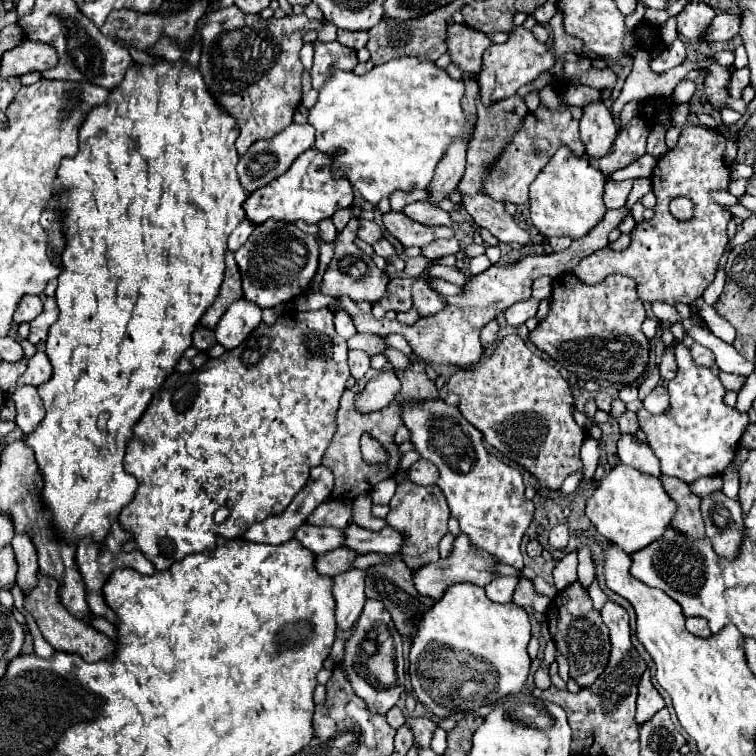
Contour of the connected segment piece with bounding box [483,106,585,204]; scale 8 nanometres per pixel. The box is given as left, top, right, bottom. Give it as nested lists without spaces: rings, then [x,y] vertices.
[[[539,106],[535,112],[525,116],[523,128],[513,136],[513,144],[503,152],[499,162],[495,164],[489,182],[483,182],[483,194],[491,196],[493,200],[507,200],[513,204],[527,204],[529,202],[529,184],[541,172],[541,168],[551,160],[551,156],[561,148],[567,146],[575,156],[585,154],[585,144],[579,136],[579,122],[569,114],[569,110],[547,110]]]

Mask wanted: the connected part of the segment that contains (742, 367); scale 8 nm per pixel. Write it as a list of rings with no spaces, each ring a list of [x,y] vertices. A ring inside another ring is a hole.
[[[685,320],[683,322],[685,330],[689,332],[689,336],[695,338],[695,342],[707,346],[713,354],[715,354],[715,360],[719,362],[719,368],[723,372],[733,372],[733,374],[743,374],[743,376],[749,376],[755,368],[755,362],[747,362],[739,356],[739,352],[733,348],[733,344],[727,344],[723,340],[719,340],[715,334],[711,334],[709,330],[703,330],[699,326],[691,326],[691,320]]]

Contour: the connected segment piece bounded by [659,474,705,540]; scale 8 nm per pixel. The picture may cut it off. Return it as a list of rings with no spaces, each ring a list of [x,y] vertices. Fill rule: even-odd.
[[[663,474],[659,478],[663,478],[667,492],[679,504],[679,512],[675,514],[675,520],[671,522],[671,526],[685,536],[697,536],[703,540],[705,538],[705,522],[701,516],[701,498],[697,494],[693,494],[689,484],[685,484],[679,478],[669,478]]]

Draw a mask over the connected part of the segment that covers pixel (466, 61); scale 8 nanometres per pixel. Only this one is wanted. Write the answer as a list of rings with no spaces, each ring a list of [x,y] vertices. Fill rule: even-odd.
[[[451,24],[447,34],[451,60],[467,74],[477,76],[483,66],[483,52],[491,46],[491,38],[467,24]]]

